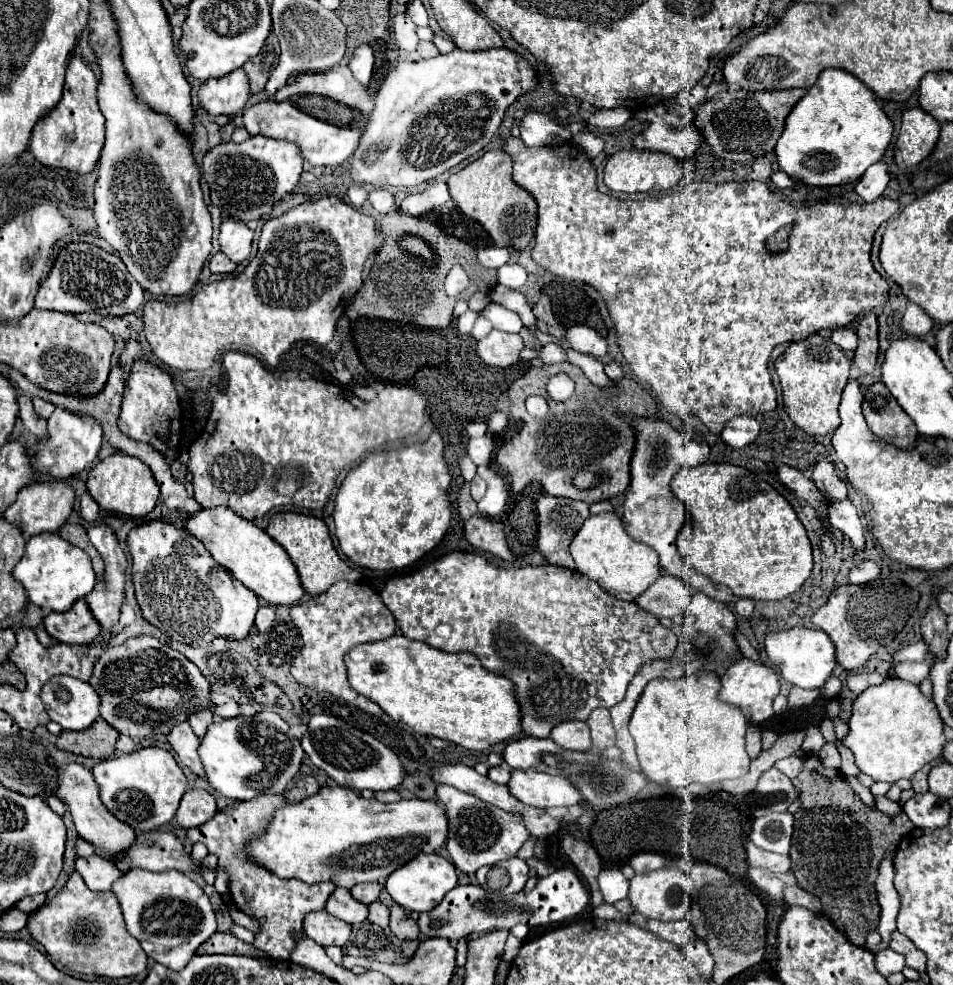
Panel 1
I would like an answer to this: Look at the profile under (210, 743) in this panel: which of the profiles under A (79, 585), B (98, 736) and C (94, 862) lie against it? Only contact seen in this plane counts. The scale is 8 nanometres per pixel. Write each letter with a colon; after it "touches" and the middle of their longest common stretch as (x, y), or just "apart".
A: apart
B: apart
C: apart

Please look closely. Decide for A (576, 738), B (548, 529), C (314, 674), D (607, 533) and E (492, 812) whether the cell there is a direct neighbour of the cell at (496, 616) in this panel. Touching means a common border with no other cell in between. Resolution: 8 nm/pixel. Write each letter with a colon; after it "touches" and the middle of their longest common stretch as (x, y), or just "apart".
A: touches (555, 725)
B: touches (559, 565)
C: touches (388, 609)
D: touches (601, 587)
E: apart

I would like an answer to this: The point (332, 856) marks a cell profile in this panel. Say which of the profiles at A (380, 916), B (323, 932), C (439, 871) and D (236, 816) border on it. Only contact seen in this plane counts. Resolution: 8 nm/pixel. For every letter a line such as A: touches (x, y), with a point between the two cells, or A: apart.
A: apart
B: apart
C: touches (407, 862)
D: touches (265, 834)

